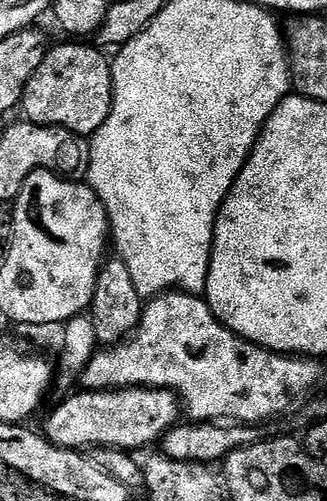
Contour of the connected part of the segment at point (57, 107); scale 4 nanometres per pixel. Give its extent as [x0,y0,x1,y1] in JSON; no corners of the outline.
[22,41,112,137]

